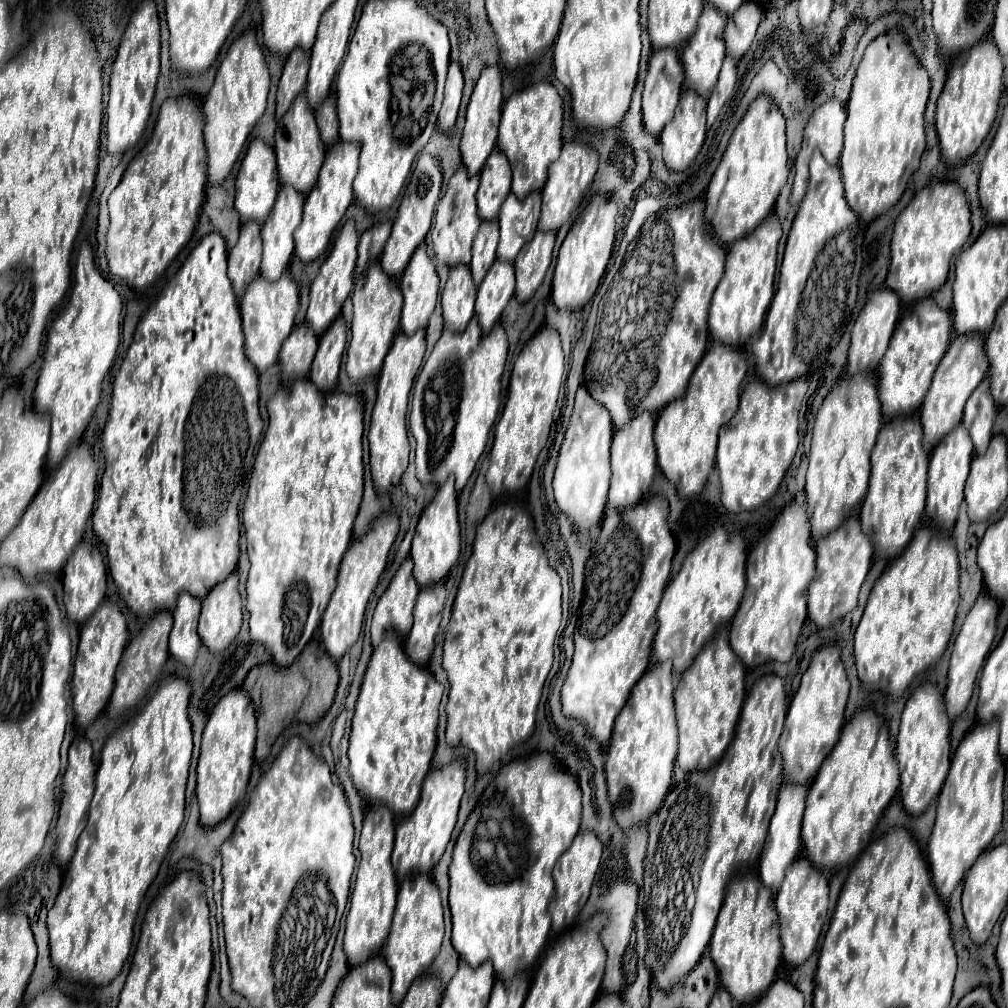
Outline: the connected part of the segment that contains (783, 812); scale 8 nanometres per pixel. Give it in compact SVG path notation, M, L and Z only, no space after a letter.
M783 785L779 791L779 801L777 801L777 809L775 815L771 819L771 827L769 827L769 835L761 853L761 863L759 863L759 875L763 885L767 885L773 893L777 893L779 885L783 883L785 877L785 869L799 857L801 851L801 817L803 817L803 809L805 809L805 797L807 797L807 785Z

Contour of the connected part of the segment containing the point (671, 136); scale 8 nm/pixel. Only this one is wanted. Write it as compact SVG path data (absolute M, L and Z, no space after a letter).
M683 91L675 117L665 125L659 141L663 145L663 159L671 171L685 171L703 147L707 99L695 91Z

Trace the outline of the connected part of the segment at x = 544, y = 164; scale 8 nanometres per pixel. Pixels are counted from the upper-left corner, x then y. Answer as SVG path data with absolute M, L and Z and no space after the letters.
M541 81L519 93L513 93L503 105L501 125L499 125L499 143L497 147L505 153L513 171L513 193L525 197L531 191L541 191L547 179L547 167L559 157L561 141L561 119L563 119L563 101L553 85Z

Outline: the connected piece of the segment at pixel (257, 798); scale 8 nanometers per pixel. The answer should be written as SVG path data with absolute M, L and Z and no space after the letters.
M293 737L279 753L271 769L261 777L259 785L251 793L251 803L239 817L233 835L221 845L223 857L223 923L225 923L225 943L231 967L231 987L243 995L255 1007L265 1007L265 997L275 991L273 977L273 951L277 941L277 927L283 911L287 909L293 889L299 883L301 873L323 873L327 885L335 897L339 917L347 905L349 883L355 867L353 855L353 823L351 811L345 801L343 787L333 783L331 769L325 761L313 755L309 745L301 737Z

